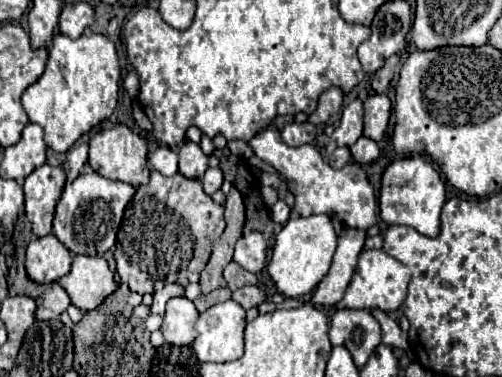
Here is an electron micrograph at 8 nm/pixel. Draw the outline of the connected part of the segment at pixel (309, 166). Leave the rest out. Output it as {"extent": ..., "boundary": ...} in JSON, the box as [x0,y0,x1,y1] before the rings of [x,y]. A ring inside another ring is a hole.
{"extent":[248,128,378,230],"boundary":[[[266,128],[266,130],[258,132],[248,142],[248,146],[254,150],[254,154],[258,158],[272,164],[280,172],[280,176],[284,176],[288,180],[288,186],[292,188],[292,192],[296,196],[294,212],[298,212],[300,216],[336,214],[344,226],[358,228],[358,230],[368,230],[370,226],[374,226],[378,222],[372,184],[368,182],[366,172],[356,162],[350,162],[348,166],[336,170],[322,160],[320,152],[314,144],[304,144],[304,146],[296,146],[296,148],[284,144],[278,128]]]}

